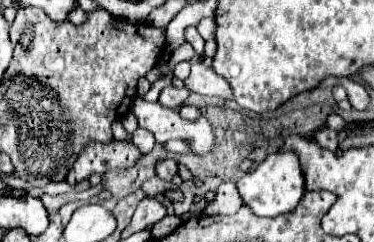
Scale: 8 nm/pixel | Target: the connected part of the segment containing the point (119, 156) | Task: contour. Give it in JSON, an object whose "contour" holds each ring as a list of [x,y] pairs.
{"contour":[[[90,140],[78,154],[74,166],[66,176],[66,182],[70,186],[76,186],[80,180],[86,180],[92,172],[104,174],[112,168],[126,168],[132,166],[138,158],[138,148],[134,148],[134,144],[130,142],[112,140],[108,144],[100,144],[96,140]]]}

